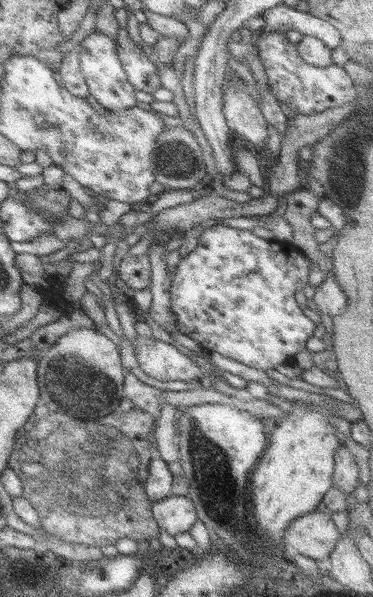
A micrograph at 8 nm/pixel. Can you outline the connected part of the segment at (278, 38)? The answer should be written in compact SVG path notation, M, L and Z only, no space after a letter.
M260 29L256 33L257 55L268 81L267 87L279 104L284 103L295 114L312 115L332 107L342 107L355 99L353 82L342 67L334 64L312 67L304 63L297 55L295 46L286 39L283 30L270 33Z

